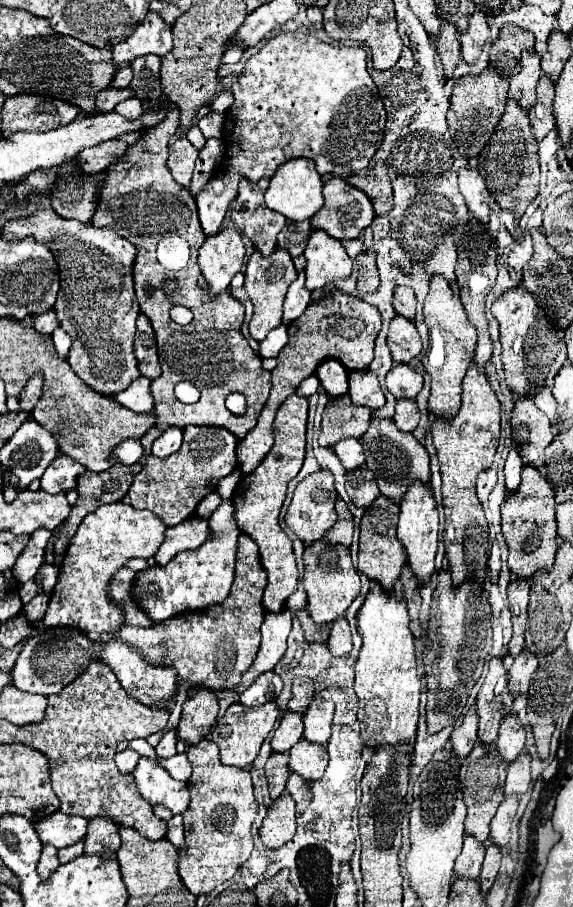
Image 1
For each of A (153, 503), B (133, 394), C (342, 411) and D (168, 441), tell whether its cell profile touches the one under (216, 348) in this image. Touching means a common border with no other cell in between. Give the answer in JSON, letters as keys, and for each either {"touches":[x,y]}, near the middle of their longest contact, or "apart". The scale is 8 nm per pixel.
{"A":{"touches":[213,426]},"B":{"touches":[152,395]},"C":"apart","D":{"touches":[174,426]}}

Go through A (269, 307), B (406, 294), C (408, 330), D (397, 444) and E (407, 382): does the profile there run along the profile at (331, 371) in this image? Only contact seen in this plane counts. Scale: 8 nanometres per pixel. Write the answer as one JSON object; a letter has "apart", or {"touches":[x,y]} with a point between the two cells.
{"A":"apart","B":"apart","C":"apart","D":"apart","E":"apart"}

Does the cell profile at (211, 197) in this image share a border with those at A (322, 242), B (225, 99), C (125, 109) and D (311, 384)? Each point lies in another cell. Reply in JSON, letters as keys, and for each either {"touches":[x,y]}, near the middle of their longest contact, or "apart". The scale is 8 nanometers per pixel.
{"A":"apart","B":{"touches":[232,98]},"C":"apart","D":"apart"}

